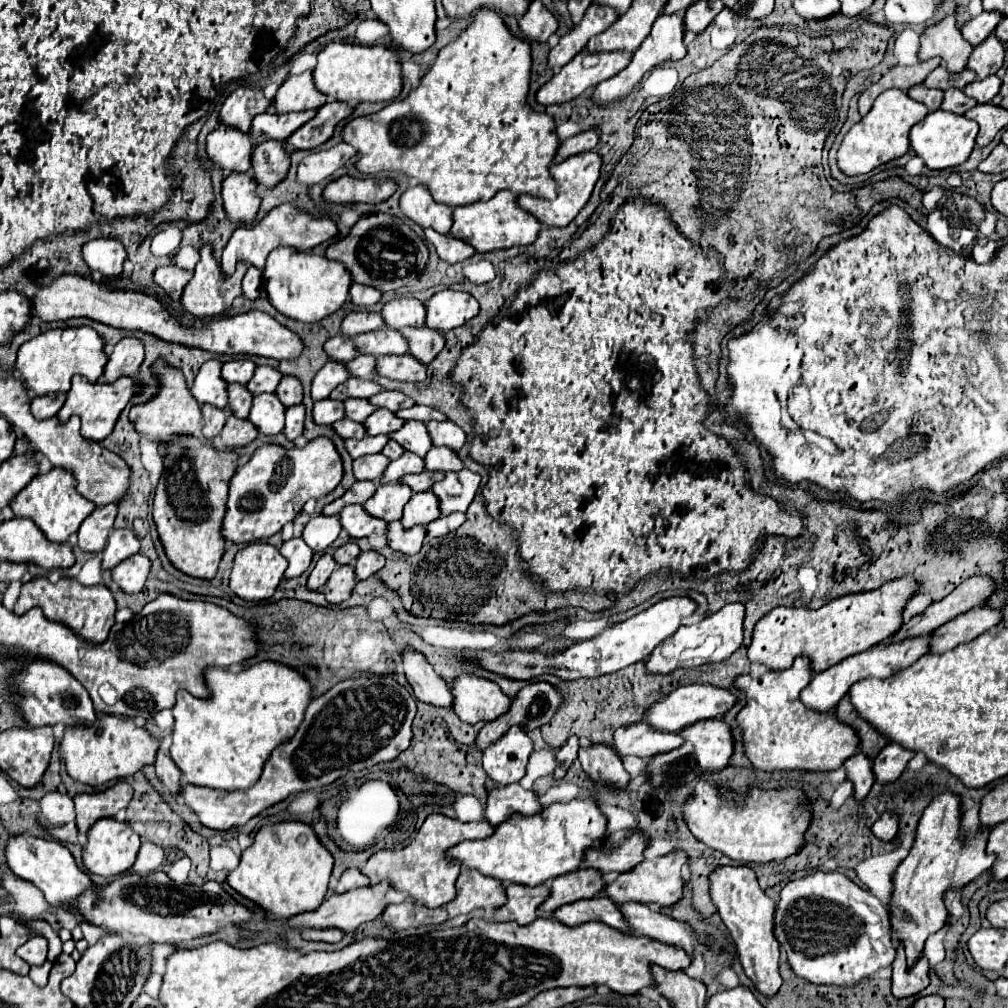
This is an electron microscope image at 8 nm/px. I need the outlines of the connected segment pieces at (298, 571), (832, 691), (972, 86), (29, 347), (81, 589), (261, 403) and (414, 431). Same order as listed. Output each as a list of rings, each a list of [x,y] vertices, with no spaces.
[[[289,539],[287,543],[283,543],[283,547],[279,551],[289,563],[289,567],[285,571],[287,579],[295,579],[295,577],[303,575],[307,571],[307,567],[311,565],[313,551],[307,547],[307,543],[303,539]]]
[[[919,635],[919,637],[913,637],[913,639],[899,641],[899,643],[881,643],[881,645],[875,645],[871,649],[863,651],[863,653],[847,657],[845,661],[841,661],[841,663],[829,667],[827,671],[815,675],[811,685],[807,685],[801,691],[801,701],[809,709],[815,709],[815,711],[833,711],[837,707],[837,703],[847,695],[847,691],[851,689],[853,683],[857,683],[861,679],[867,679],[867,677],[881,677],[881,679],[885,679],[885,677],[889,677],[889,675],[909,667],[919,657],[929,653],[929,643],[931,643],[931,635]]]
[[[991,75],[987,79],[981,79],[981,81],[973,81],[969,83],[963,93],[971,99],[975,99],[977,103],[989,103],[997,93],[999,93],[999,87],[1001,87],[1001,79],[997,75]]]
[[[79,327],[75,339],[69,343],[63,343],[63,329],[51,329],[19,347],[17,369],[25,377],[27,389],[31,389],[35,395],[67,393],[71,387],[73,375],[83,375],[89,381],[99,381],[99,377],[105,371],[107,359],[109,357],[103,351],[103,339],[97,335],[95,329]]]
[[[37,577],[21,587],[21,593],[19,593],[19,599],[17,599],[13,611],[17,615],[23,615],[25,611],[29,611],[33,607],[41,607],[43,615],[47,619],[67,625],[71,631],[75,631],[75,635],[79,635],[83,641],[93,643],[93,645],[103,643],[109,637],[109,629],[115,625],[115,617],[113,617],[115,599],[113,599],[111,591],[103,585],[85,587],[73,579],[59,579],[53,585],[45,577]]]
[[[257,395],[251,405],[249,421],[259,429],[259,435],[277,435],[283,431],[283,405],[275,395]]]
[[[405,423],[399,431],[391,433],[389,439],[397,441],[405,451],[411,451],[419,457],[423,457],[427,449],[431,449],[431,439],[423,423]]]

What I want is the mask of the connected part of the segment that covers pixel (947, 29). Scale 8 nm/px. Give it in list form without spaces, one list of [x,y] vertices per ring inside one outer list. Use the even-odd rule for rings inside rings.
[[[949,15],[941,23],[923,31],[917,57],[919,61],[941,57],[949,73],[959,73],[965,69],[971,51],[973,47],[963,39],[961,31],[955,27],[955,17]]]

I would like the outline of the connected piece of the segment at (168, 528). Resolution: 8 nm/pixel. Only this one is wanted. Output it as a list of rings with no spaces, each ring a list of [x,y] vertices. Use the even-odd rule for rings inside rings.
[[[183,437],[167,445],[167,455],[163,459],[165,471],[153,497],[153,521],[159,541],[175,569],[189,577],[213,579],[225,551],[219,527],[227,503],[227,487],[235,473],[237,453],[219,453],[211,443],[205,445],[203,441],[203,437]]]

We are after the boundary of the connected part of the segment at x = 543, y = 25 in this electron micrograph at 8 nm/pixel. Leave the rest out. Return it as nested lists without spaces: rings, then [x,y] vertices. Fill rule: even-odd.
[[[533,1],[527,13],[519,19],[519,27],[527,39],[547,41],[557,31],[559,23],[541,1]]]

